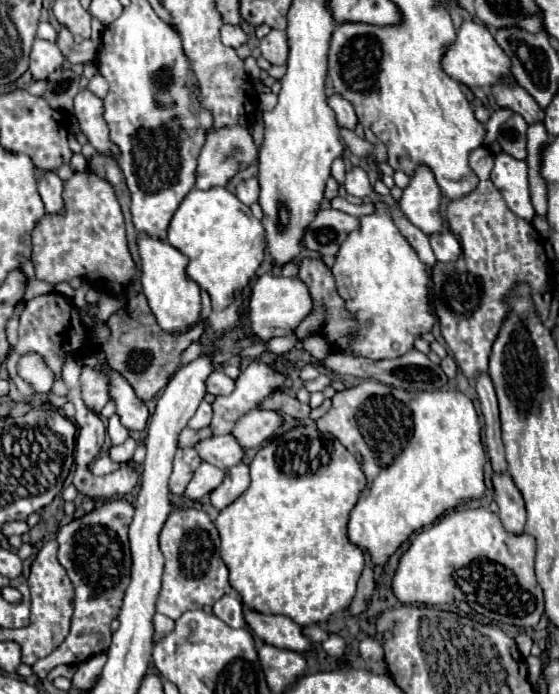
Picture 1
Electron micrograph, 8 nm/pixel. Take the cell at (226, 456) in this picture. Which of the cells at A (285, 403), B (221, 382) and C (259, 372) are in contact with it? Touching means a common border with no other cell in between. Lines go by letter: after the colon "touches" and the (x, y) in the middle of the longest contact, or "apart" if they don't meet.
A: apart
B: apart
C: touches (221, 434)

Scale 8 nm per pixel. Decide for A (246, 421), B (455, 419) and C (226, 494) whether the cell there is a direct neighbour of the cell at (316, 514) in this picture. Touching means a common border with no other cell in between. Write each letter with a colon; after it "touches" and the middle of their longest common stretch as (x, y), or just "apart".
A: touches (265, 442)
B: touches (360, 493)
C: touches (241, 494)

